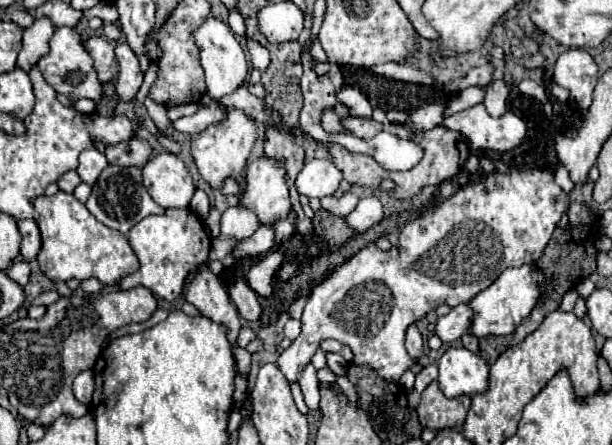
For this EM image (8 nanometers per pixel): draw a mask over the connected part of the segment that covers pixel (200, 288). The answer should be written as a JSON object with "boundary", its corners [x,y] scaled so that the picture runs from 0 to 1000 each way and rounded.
{"boundary":[[[335,584],[325,598],[325,611],[319,616],[319,625],[309,634],[309,643],[302,652],[302,670],[332,710],[371,733],[374,764],[381,773],[387,769],[387,751],[394,737],[391,701],[387,701],[384,683],[377,679],[371,652],[364,647],[364,638],[358,634],[358,625],[342,607],[342,584]]]}

